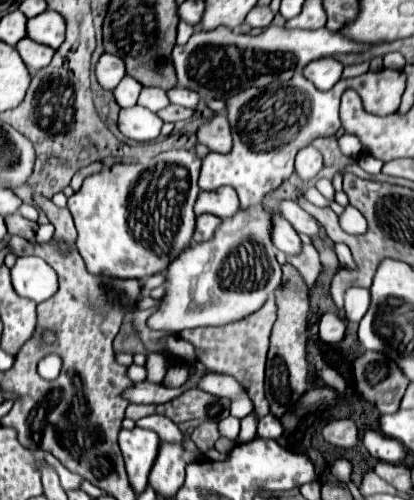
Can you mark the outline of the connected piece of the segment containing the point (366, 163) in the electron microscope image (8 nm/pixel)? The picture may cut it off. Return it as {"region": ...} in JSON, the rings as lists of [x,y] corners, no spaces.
{"region":[[[369,154],[359,156],[359,158],[357,158],[357,164],[359,164],[365,172],[369,172],[369,174],[379,174],[381,168],[383,168],[383,162],[377,160],[377,158],[373,158],[373,156],[369,156]]]}

